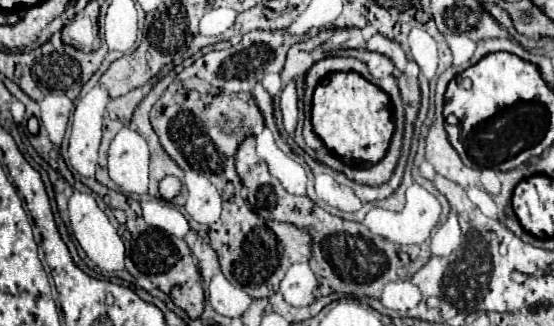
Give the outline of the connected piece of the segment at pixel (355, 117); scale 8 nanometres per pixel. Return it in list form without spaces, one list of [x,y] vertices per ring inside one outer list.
[[[334,72],[328,84],[318,84],[314,90],[312,128],[326,148],[346,164],[356,168],[376,164],[384,158],[394,132],[390,98],[356,72]]]

